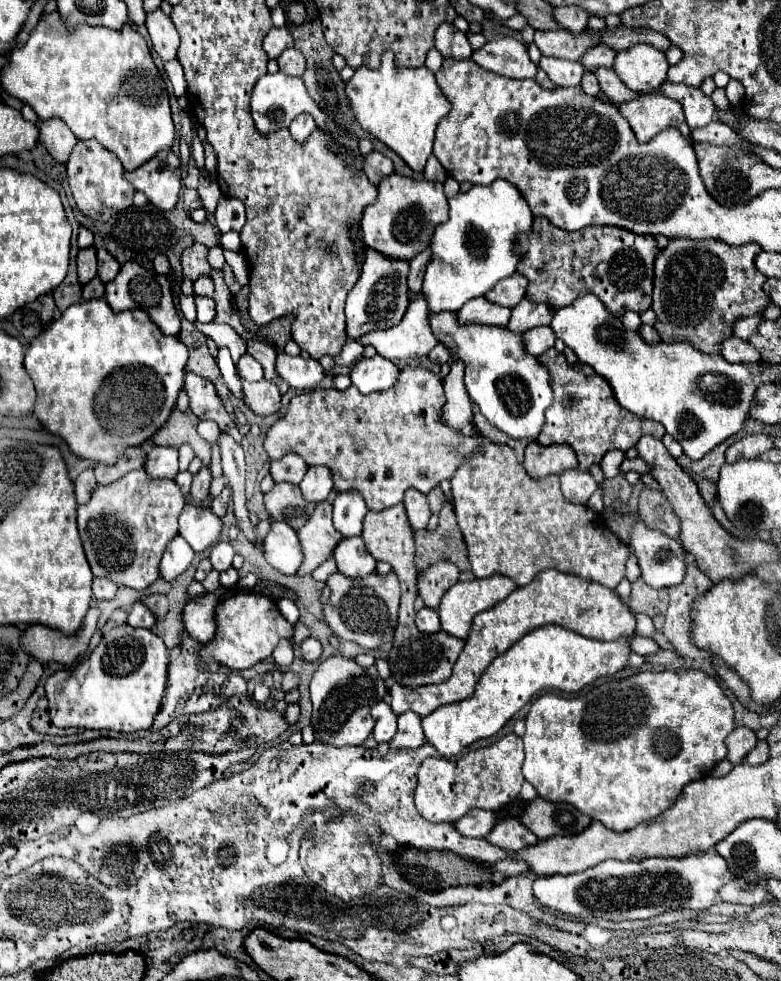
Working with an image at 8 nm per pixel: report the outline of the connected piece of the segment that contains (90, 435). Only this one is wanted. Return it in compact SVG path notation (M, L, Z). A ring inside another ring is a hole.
M101 297L101 299L91 299L91 301L81 301L75 303L71 307L67 307L27 349L25 353L25 369L31 377L31 381L35 383L35 391L37 391L37 403L35 403L35 415L37 419L53 433L65 439L65 443L71 447L71 451L77 457L83 459L91 459L97 463L109 463L113 465L115 459L121 457L121 453L127 447L133 445L143 445L147 439L151 439L151 435L157 433L157 429L163 427L163 423L169 419L171 411L175 409L175 401L179 391L183 389L183 379L185 379L185 363L187 363L187 347L177 339L177 337L167 337L161 333L161 329L143 313L143 311L123 311L123 313L115 313L109 303Z

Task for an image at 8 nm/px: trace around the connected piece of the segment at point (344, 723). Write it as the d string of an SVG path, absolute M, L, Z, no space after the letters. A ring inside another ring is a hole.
M333 655L319 665L311 679L311 701L313 701L313 717L311 725L315 729L315 737L323 743L345 747L345 745L361 745L373 733L373 717L371 707L387 695L387 685L379 677L377 667L361 667L355 659Z

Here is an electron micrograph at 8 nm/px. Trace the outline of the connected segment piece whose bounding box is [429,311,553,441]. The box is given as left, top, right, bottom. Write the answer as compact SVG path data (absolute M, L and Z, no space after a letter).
M441 311L441 315L429 315L429 325L435 337L453 349L453 355L465 363L465 387L473 403L479 405L481 413L501 431L515 439L535 439L543 427L543 413L553 405L553 389L549 383L549 371L539 365L535 355L529 355L523 347L523 337L519 333L511 333L507 327L489 327L489 325L459 325L455 313Z

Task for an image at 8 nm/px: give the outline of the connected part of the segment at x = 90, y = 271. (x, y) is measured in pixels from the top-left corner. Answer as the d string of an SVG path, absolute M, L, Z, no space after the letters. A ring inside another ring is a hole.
M81 249L77 255L77 273L79 273L79 283L85 285L97 275L97 255L95 249Z

